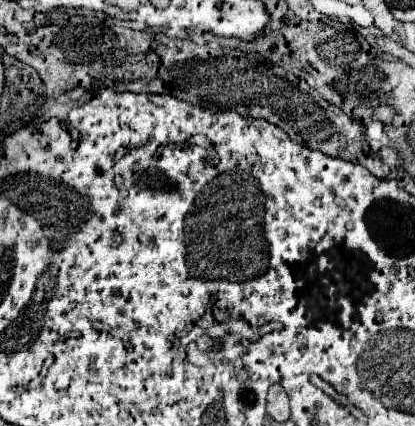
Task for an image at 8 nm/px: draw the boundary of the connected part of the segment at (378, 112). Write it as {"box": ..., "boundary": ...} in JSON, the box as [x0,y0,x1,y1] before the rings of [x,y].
{"box":[371,105,395,125],"boundary":[[[377,105],[371,109],[371,119],[381,121],[383,125],[389,125],[393,121],[393,115],[395,115],[395,109],[389,105]]]}

